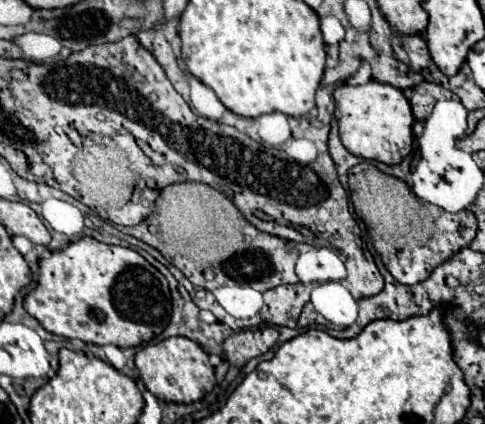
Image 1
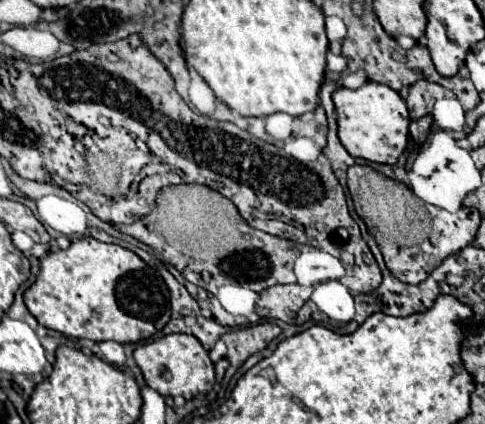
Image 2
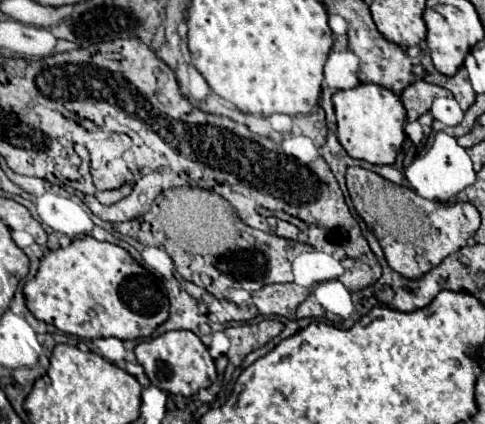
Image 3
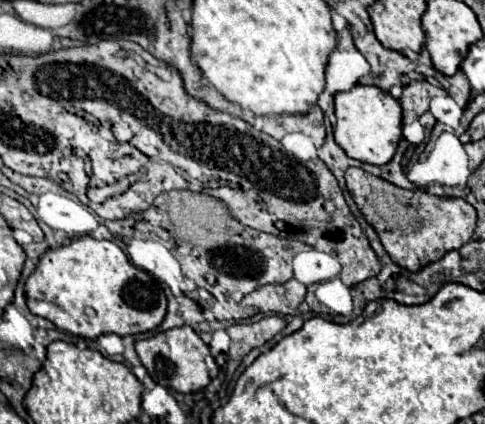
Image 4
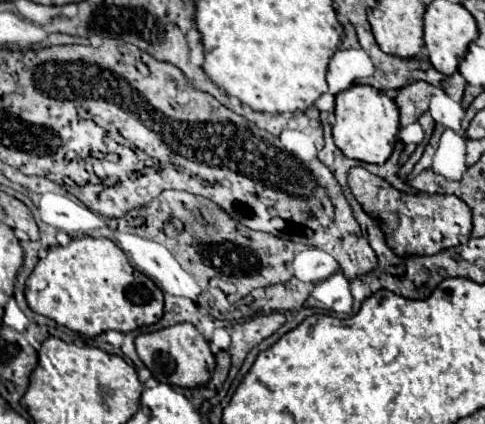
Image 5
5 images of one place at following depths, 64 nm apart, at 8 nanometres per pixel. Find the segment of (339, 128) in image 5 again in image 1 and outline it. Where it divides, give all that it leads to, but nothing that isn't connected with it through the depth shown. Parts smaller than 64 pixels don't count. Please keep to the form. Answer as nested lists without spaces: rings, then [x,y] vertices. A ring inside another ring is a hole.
[[[370,80],[366,84],[350,86],[338,84],[334,90],[334,100],[338,108],[338,126],[340,138],[348,152],[358,158],[378,160],[384,164],[400,164],[412,150],[412,108],[400,88],[390,84]]]

